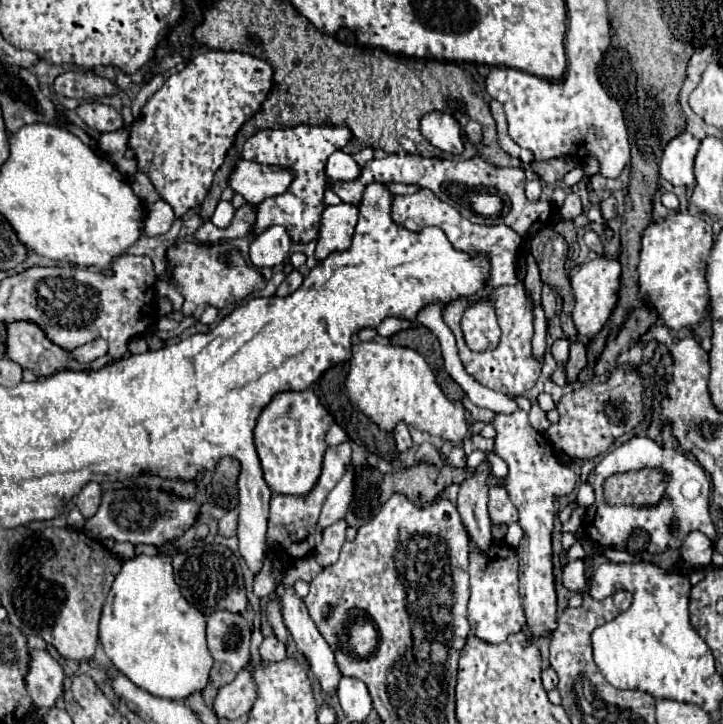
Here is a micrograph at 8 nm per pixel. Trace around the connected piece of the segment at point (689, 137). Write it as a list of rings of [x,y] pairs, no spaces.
[[[688,131],[670,139],[662,151],[660,175],[676,187],[678,185],[692,187],[696,183],[692,169],[694,169],[694,157],[698,147],[700,147],[700,141]]]

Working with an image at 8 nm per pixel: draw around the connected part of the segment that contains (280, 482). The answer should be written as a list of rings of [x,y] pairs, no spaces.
[[[312,389],[278,393],[272,403],[262,411],[254,429],[258,457],[264,469],[264,479],[274,493],[282,495],[308,495],[320,477],[326,433],[332,417],[320,405]]]

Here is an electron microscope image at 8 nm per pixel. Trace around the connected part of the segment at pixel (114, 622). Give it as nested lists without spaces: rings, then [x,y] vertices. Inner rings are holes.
[[[136,555],[122,563],[120,573],[112,583],[100,615],[100,643],[112,665],[118,667],[134,685],[160,699],[180,701],[190,693],[200,691],[208,683],[212,655],[206,647],[206,617],[196,611],[174,583],[172,559],[168,555]]]

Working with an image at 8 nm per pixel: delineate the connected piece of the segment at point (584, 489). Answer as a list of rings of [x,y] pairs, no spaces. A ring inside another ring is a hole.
[[[587,482],[583,483],[579,487],[578,493],[576,495],[576,501],[578,505],[580,507],[584,507],[584,509],[586,509],[588,505],[592,505],[592,503],[594,503],[595,495],[591,486]]]

